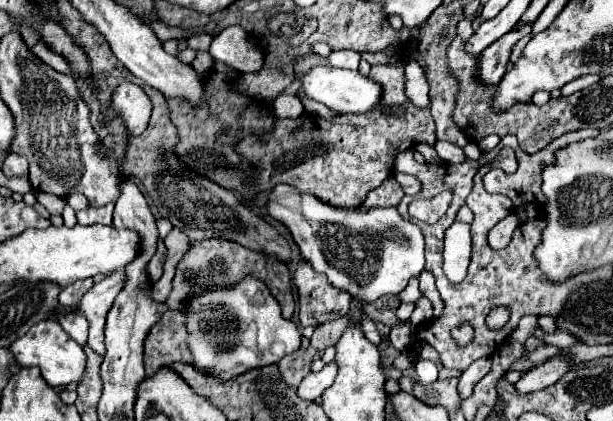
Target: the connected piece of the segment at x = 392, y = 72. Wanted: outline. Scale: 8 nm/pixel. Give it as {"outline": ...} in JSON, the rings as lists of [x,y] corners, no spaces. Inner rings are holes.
{"outline":[[[402,62],[372,66],[370,80],[382,84],[382,100],[374,112],[340,114],[332,120],[302,114],[292,120],[276,118],[274,128],[266,136],[246,136],[238,142],[238,154],[250,164],[258,166],[260,178],[250,190],[240,192],[240,198],[252,198],[258,192],[270,190],[276,184],[288,184],[300,192],[316,194],[332,206],[354,208],[360,206],[370,190],[382,184],[392,174],[394,158],[414,144],[434,145],[436,133],[430,110],[414,108],[404,94],[404,66]]]}

